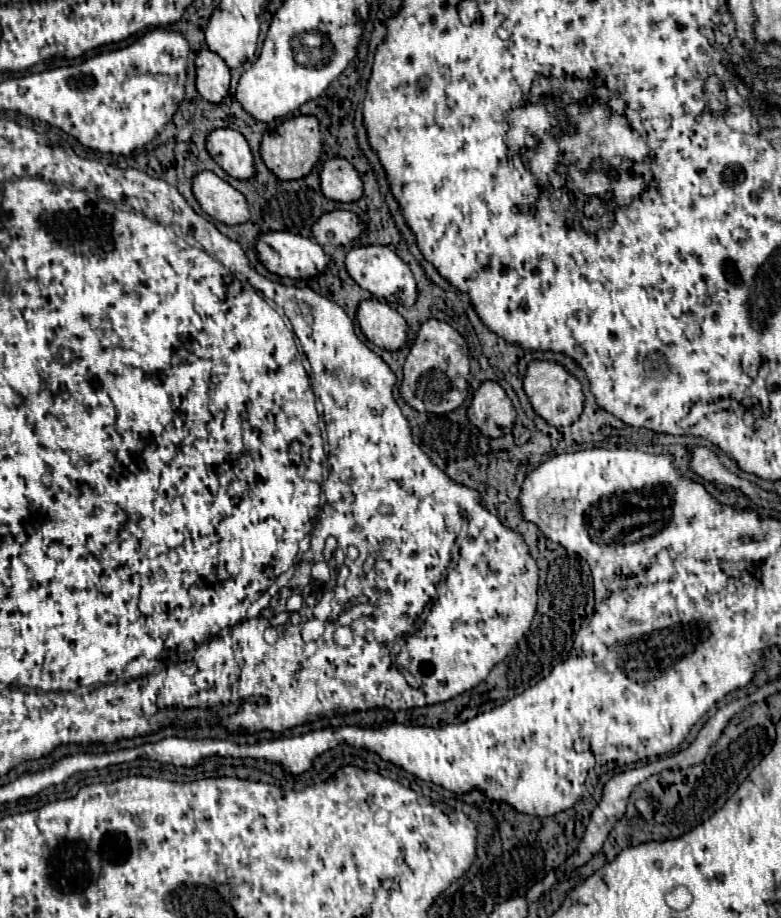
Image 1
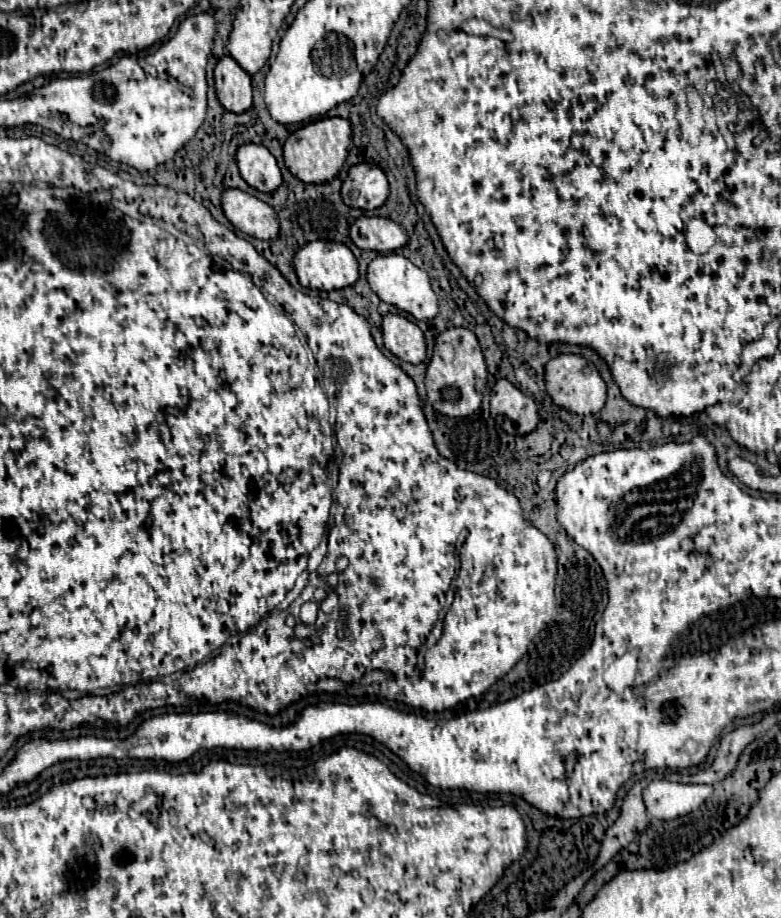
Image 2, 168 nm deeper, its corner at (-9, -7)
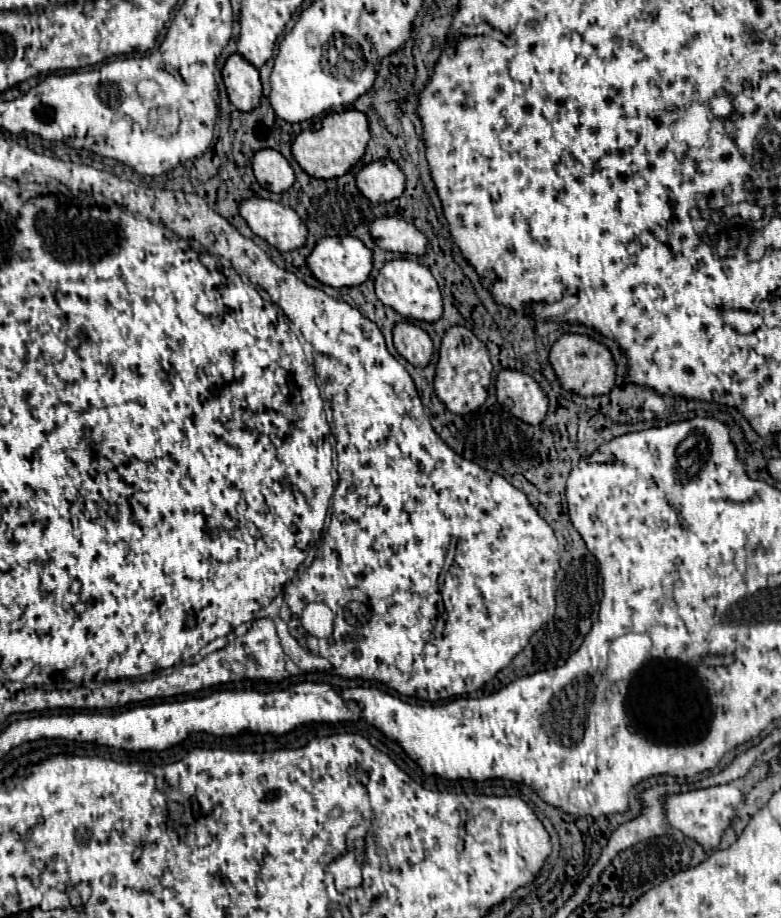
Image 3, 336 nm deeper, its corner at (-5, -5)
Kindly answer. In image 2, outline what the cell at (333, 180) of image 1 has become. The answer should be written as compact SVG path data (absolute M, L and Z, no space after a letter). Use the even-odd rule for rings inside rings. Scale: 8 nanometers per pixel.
M363 162L351 166L341 188L341 196L351 208L375 210L383 206L389 196L389 180L377 164Z

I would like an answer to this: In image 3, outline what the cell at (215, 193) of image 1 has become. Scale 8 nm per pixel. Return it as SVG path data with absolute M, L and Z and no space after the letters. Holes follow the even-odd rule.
M247 198L241 200L239 214L259 238L267 240L281 252L305 244L307 230L291 208L263 198Z

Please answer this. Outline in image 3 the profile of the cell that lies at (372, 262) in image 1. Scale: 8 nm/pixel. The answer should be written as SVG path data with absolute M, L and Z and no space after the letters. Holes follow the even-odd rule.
M399 258L399 260L391 260L383 264L383 268L379 270L375 278L375 294L385 306L391 306L403 318L435 322L441 318L441 312L443 312L441 292L433 274L423 264L407 260L407 258Z

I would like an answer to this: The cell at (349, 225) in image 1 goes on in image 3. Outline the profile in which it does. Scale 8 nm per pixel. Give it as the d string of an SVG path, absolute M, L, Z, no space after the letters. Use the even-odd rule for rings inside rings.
M377 218L369 224L369 234L381 250L399 254L425 254L425 236L401 218Z

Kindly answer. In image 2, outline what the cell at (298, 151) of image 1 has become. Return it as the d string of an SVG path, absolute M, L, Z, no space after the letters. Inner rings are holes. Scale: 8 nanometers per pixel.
M321 118L315 120L303 128L299 128L297 132L293 132L285 146L283 146L283 156L285 156L285 164L291 170L293 176L297 176L299 180L307 182L307 184L321 184L321 182L331 182L341 166L345 164L351 146L353 146L353 130L351 130L351 122L345 118Z

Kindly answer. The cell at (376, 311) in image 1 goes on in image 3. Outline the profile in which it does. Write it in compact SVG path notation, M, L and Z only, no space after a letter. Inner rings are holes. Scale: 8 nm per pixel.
M405 320L393 326L393 344L397 352L413 366L427 366L433 356L433 342L427 332Z

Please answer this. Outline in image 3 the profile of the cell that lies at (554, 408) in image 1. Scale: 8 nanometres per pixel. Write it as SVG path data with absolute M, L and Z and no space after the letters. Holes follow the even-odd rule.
M563 334L549 352L549 362L563 390L575 392L579 396L603 396L609 394L615 384L615 364L609 350L585 336Z

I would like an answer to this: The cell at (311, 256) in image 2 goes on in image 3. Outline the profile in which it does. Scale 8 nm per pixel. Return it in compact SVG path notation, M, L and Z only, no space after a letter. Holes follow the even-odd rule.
M353 236L343 238L321 238L317 240L313 252L307 256L307 268L311 274L327 286L343 288L343 286L359 286L367 280L371 272L371 250Z

